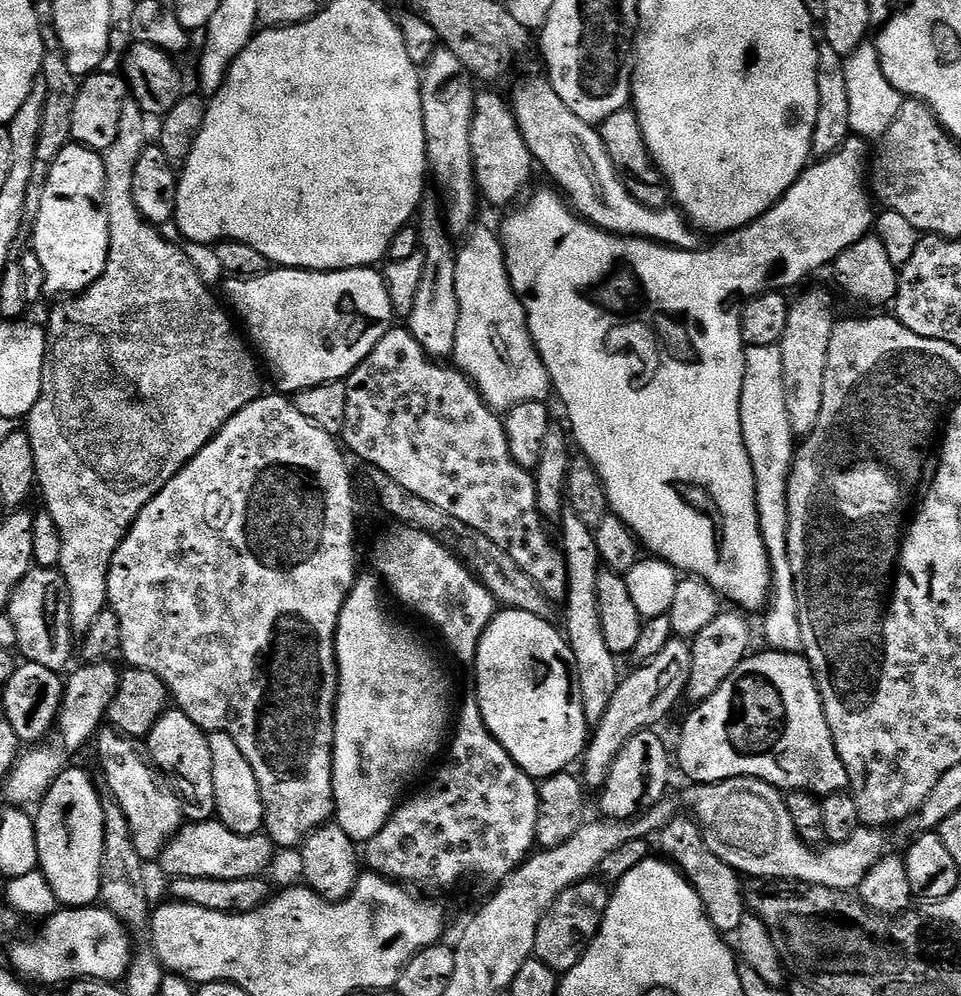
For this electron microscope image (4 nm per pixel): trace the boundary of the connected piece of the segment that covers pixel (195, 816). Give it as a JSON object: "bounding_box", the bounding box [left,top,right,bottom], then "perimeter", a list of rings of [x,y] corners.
{"bounding_box":[146,710,216,822],"perimeter":[[[169,710],[160,716],[146,737],[152,763],[174,781],[183,819],[188,822],[210,820],[216,816],[214,758],[210,758],[208,738],[209,733],[190,722],[187,714],[179,710]]]}

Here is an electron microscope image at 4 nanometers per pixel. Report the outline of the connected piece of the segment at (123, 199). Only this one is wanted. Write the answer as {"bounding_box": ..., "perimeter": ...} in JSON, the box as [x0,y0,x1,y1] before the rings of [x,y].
{"bounding_box":[26,99,260,634],"perimeter":[[[129,99],[122,106],[122,119],[118,122],[118,138],[105,152],[102,153],[106,166],[106,202],[104,209],[108,215],[108,261],[106,270],[88,289],[75,298],[65,299],[52,312],[52,317],[46,323],[48,349],[44,355],[44,373],[42,374],[42,390],[38,394],[38,402],[34,402],[31,412],[26,417],[26,431],[30,438],[30,446],[34,446],[34,466],[36,467],[36,482],[38,492],[44,495],[43,507],[54,518],[54,526],[58,526],[58,534],[62,538],[62,558],[58,570],[68,584],[70,594],[70,610],[72,611],[72,626],[77,633],[86,634],[95,625],[96,619],[105,615],[108,603],[108,571],[112,559],[120,543],[126,538],[132,523],[138,514],[154,497],[161,492],[178,473],[192,461],[250,402],[260,399],[260,368],[257,357],[250,347],[249,341],[238,331],[229,309],[216,301],[211,287],[198,278],[198,270],[188,261],[187,251],[183,247],[171,244],[163,236],[157,225],[150,224],[142,218],[138,206],[134,206],[134,172],[138,158],[150,145],[148,139],[149,117],[140,108],[139,102]]]}

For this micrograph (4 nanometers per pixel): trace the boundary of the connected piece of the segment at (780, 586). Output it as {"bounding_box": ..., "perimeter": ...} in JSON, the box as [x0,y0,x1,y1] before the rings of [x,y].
{"bounding_box":[740,346,804,653],"perimeter":[[[758,346],[745,351],[740,421],[746,454],[750,454],[750,466],[756,479],[756,505],[762,538],[768,560],[772,563],[770,603],[763,613],[764,636],[768,639],[769,649],[799,653],[804,647],[802,626],[798,622],[796,583],[788,561],[788,479],[798,444],[790,426],[790,414],[786,414],[786,390],[782,382],[782,354],[779,347]]]}

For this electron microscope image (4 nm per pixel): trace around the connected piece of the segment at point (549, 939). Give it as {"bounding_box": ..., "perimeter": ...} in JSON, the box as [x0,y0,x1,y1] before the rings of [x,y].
{"bounding_box":[535,878,610,974],"perimeter":[[[589,878],[567,888],[552,904],[552,908],[542,918],[536,935],[535,959],[541,960],[550,970],[563,974],[574,970],[584,957],[584,952],[592,944],[604,921],[608,909],[610,888],[607,883]]]}

